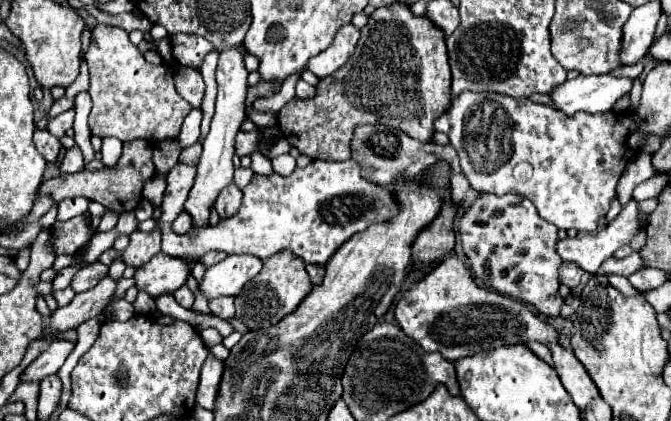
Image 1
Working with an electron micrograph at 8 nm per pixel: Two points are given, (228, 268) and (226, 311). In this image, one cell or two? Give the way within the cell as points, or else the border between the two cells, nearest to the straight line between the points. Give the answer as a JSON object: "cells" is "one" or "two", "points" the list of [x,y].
{"cells":"two","points":[[209,300],[212,298],[222,296],[235,297]]}

